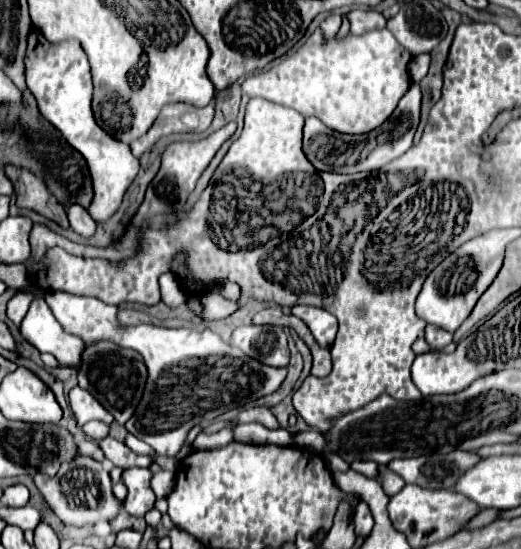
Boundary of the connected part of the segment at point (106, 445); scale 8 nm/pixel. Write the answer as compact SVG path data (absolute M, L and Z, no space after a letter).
M102 438L100 442L100 448L104 452L104 456L118 468L126 470L126 468L132 468L132 466L142 466L142 468L148 468L154 460L150 456L140 456L140 454L134 454L124 442L118 442L116 438Z

